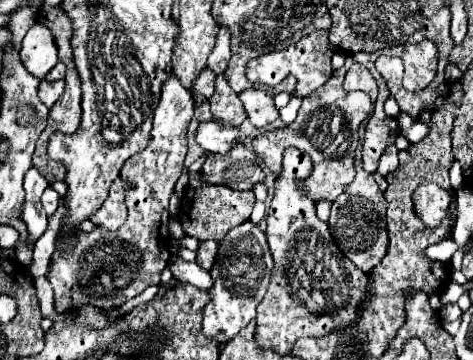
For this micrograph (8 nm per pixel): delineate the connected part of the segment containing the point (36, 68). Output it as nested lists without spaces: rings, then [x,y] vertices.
[[[33,24],[23,38],[19,56],[25,64],[25,70],[29,70],[29,74],[33,74],[35,78],[43,80],[45,74],[59,62],[51,30],[45,28],[45,24]]]

